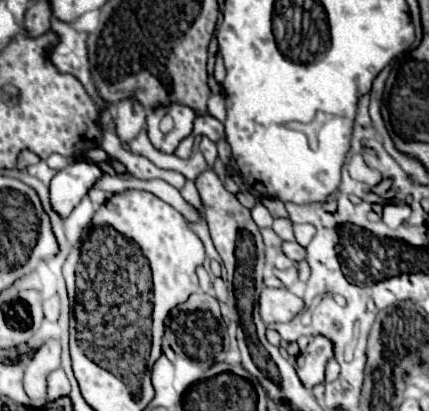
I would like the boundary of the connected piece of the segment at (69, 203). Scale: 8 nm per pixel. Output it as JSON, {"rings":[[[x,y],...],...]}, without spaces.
{"rings":[[[84,161],[70,163],[66,169],[58,171],[54,175],[54,179],[50,181],[52,209],[62,219],[66,219],[100,175],[102,175],[102,171],[96,165],[84,163]]]}

